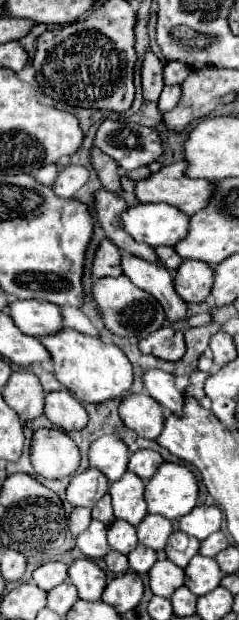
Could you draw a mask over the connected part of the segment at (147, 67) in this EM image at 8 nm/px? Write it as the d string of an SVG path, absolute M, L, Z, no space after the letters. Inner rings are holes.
M151 51L145 53L141 75L143 75L143 97L145 97L145 101L157 101L163 87L165 87L163 65Z

